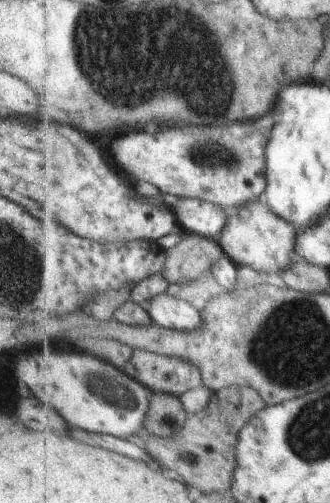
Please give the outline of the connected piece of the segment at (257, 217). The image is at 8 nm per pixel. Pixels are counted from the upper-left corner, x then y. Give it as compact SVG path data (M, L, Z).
M257 198L255 202L249 202L247 206L241 204L239 210L228 210L229 222L223 228L223 234L218 243L237 266L249 266L257 272L269 272L269 274L281 274L289 270L295 262L297 231L296 227L273 212L269 202L265 198Z

